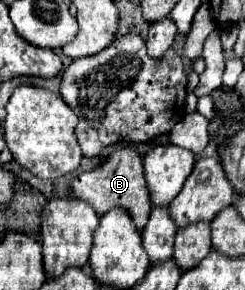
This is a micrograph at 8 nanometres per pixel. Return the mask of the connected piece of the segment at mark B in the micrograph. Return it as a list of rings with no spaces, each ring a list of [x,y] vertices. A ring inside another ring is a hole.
[[[122,145],[118,147],[112,157],[108,157],[108,161],[88,173],[80,173],[70,181],[70,191],[72,197],[78,197],[86,203],[90,203],[90,207],[96,211],[98,217],[106,215],[106,211],[120,207],[124,209],[138,231],[142,231],[146,227],[146,221],[150,217],[152,205],[150,205],[150,195],[146,189],[146,181],[144,181],[144,167],[142,167],[142,157],[138,155],[138,151],[130,145]]]

